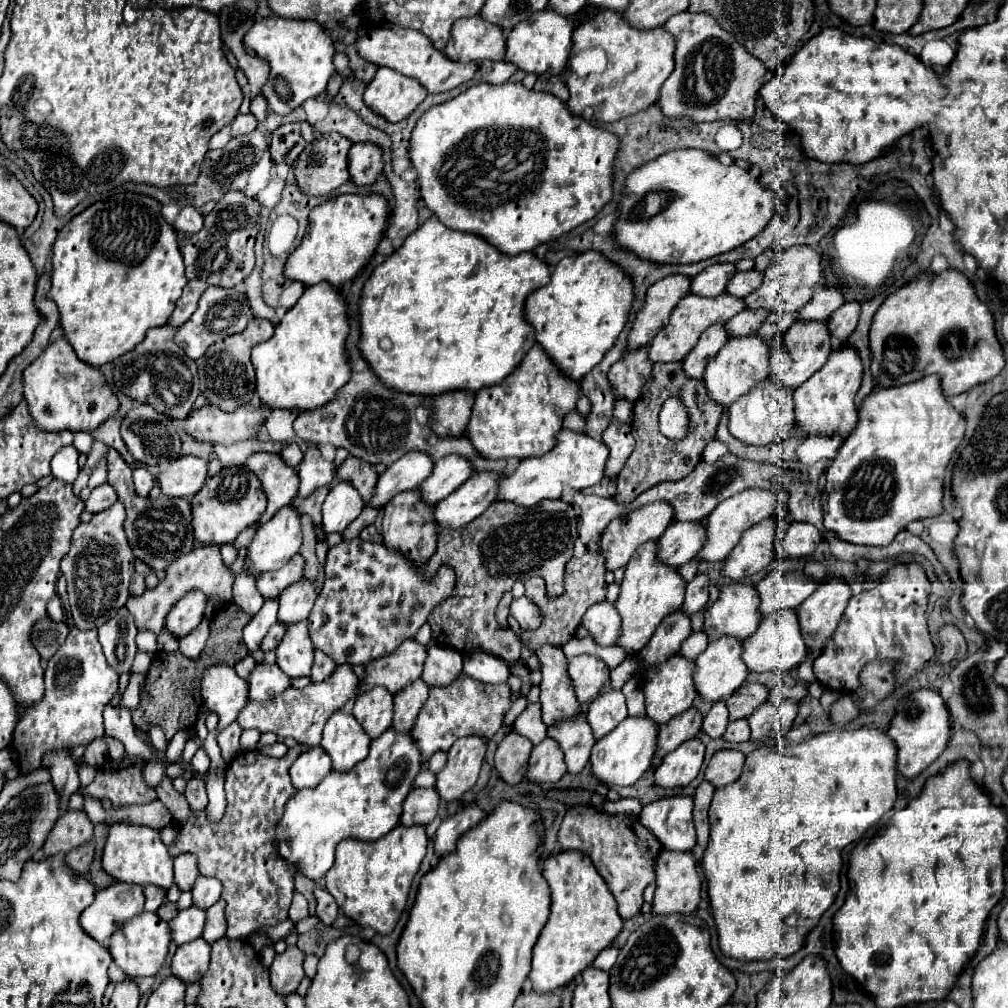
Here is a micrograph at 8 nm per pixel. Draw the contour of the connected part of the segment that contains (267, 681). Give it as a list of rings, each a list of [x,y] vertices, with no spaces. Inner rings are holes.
[[[256,665],[248,677],[248,699],[268,701],[290,687],[290,677],[284,677],[278,665]]]

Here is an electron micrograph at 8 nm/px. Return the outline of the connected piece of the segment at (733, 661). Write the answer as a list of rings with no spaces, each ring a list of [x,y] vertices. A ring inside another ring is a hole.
[[[720,637],[698,655],[694,687],[706,703],[724,701],[744,683],[748,669],[740,661],[740,649],[742,641],[736,637]]]

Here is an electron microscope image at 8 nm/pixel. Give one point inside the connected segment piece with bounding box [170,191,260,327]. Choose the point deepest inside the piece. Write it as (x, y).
(222, 253)

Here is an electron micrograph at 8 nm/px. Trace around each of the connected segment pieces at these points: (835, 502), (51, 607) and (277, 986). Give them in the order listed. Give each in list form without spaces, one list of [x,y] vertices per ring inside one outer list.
[[[924,377],[900,389],[880,389],[870,393],[860,407],[856,429],[840,445],[836,457],[826,467],[824,489],[824,527],[836,533],[842,541],[856,545],[884,547],[906,523],[942,513],[944,495],[944,467],[948,465],[954,449],[964,439],[964,417],[940,393],[936,377]]]
[[[57,595],[48,603],[47,612],[49,617],[56,623],[63,621],[64,611],[61,600]]]
[[[288,947],[282,955],[274,957],[274,963],[270,967],[270,983],[278,995],[286,997],[296,991],[296,987],[304,979],[302,963],[304,955],[298,947]]]

